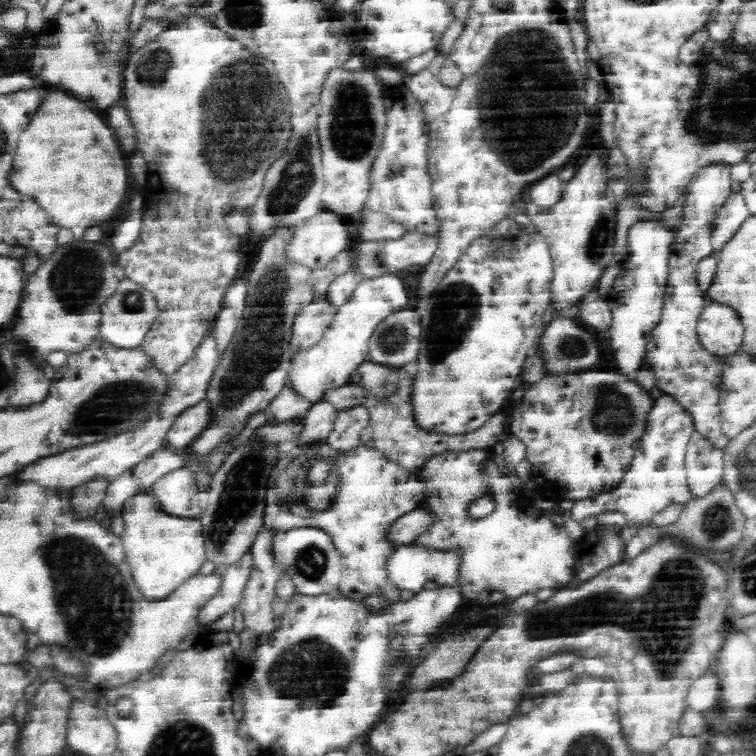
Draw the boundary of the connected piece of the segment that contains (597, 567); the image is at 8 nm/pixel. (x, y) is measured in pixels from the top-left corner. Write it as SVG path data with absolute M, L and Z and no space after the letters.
M597 525L574 545L574 576L581 582L596 578L604 569L623 560L624 542L618 532L608 527Z

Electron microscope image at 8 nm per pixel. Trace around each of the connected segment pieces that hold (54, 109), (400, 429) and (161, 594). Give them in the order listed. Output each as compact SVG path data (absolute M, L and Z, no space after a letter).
M52 92L48 96L43 94L36 114L32 116L28 128L18 142L8 182L22 196L34 198L34 202L38 202L46 210L52 224L60 228L74 228L76 232L80 228L90 228L100 222L106 222L116 214L116 210L124 204L126 198L128 168L124 162L124 154L114 138L114 132L106 126L102 116L92 112L81 101L74 100L74 97L66 96L62 92Z
M368 358L354 370L354 374L348 380L350 385L360 388L364 393L362 405L369 412L369 424L372 426L372 440L376 445L375 448L404 471L414 472L430 457L449 449L460 451L474 448L491 449L508 436L507 421L511 412L509 403L472 432L448 434L422 428L416 420L415 408L412 404L415 378L416 374L410 374L404 366L396 368L387 364L378 364Z
M140 493L138 496L127 500L121 510L125 524L121 534L125 559L130 565L130 572L135 586L146 601L152 602L167 599L184 582L188 582L188 580L194 578L194 575L200 574L200 568L207 561L207 554L203 527L199 522L199 518L178 518L159 512L152 495L146 493Z

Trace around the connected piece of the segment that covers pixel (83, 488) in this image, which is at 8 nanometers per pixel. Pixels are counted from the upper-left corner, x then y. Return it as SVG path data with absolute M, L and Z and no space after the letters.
M102 476L72 487L72 505L78 513L78 517L95 516L97 507L105 500L109 482L106 477Z

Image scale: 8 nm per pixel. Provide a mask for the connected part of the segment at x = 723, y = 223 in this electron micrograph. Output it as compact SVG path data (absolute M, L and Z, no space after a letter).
M732 193L714 221L714 228L711 234L713 251L718 254L750 215L748 207L744 205L742 195L740 193Z

